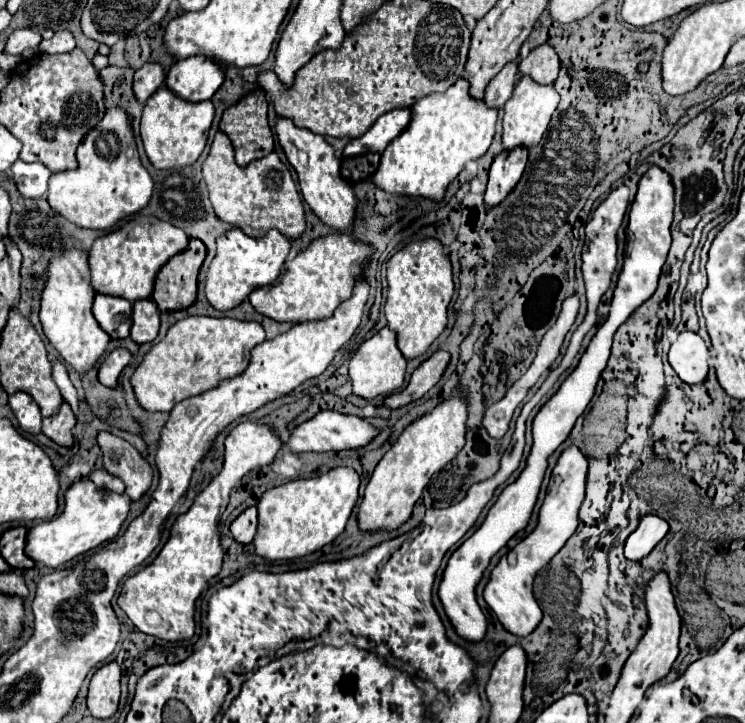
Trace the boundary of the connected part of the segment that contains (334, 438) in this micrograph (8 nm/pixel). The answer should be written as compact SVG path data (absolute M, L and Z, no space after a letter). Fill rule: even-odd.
M322 410L312 420L300 424L290 434L290 438L284 440L284 444L288 448L292 448L294 452L342 452L342 450L358 450L358 448L364 448L378 434L380 434L380 430L376 426L368 424L366 420L362 420L358 416L346 416L346 414L332 412L332 410Z

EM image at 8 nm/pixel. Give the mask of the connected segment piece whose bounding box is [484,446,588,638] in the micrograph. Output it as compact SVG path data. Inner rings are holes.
M574 446L566 448L562 456L558 458L558 464L554 468L554 476L560 476L560 484L556 490L556 496L546 496L544 504L540 508L538 526L536 530L524 538L508 556L504 556L498 566L492 570L490 582L484 590L484 600L490 606L490 610L496 614L498 622L514 636L524 638L528 632L532 632L540 620L542 610L534 598L532 584L536 574L552 560L552 556L558 554L558 550L566 544L566 540L576 532L578 528L578 510L584 500L586 490L586 472L588 472L588 460L586 456ZM510 556L516 556L516 560L510 560Z

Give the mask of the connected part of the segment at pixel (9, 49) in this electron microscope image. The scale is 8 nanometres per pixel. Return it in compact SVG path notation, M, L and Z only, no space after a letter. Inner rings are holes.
M16 30L10 34L4 52L6 54L22 54L26 48L38 48L42 42L42 36L32 30Z

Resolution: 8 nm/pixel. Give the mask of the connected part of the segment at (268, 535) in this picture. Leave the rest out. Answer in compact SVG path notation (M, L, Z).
M332 468L318 478L286 482L282 486L266 490L258 500L258 512L254 506L244 510L232 522L230 532L240 544L250 544L254 540L256 554L270 562L308 556L344 532L344 526L358 500L358 486L360 478L352 468Z

